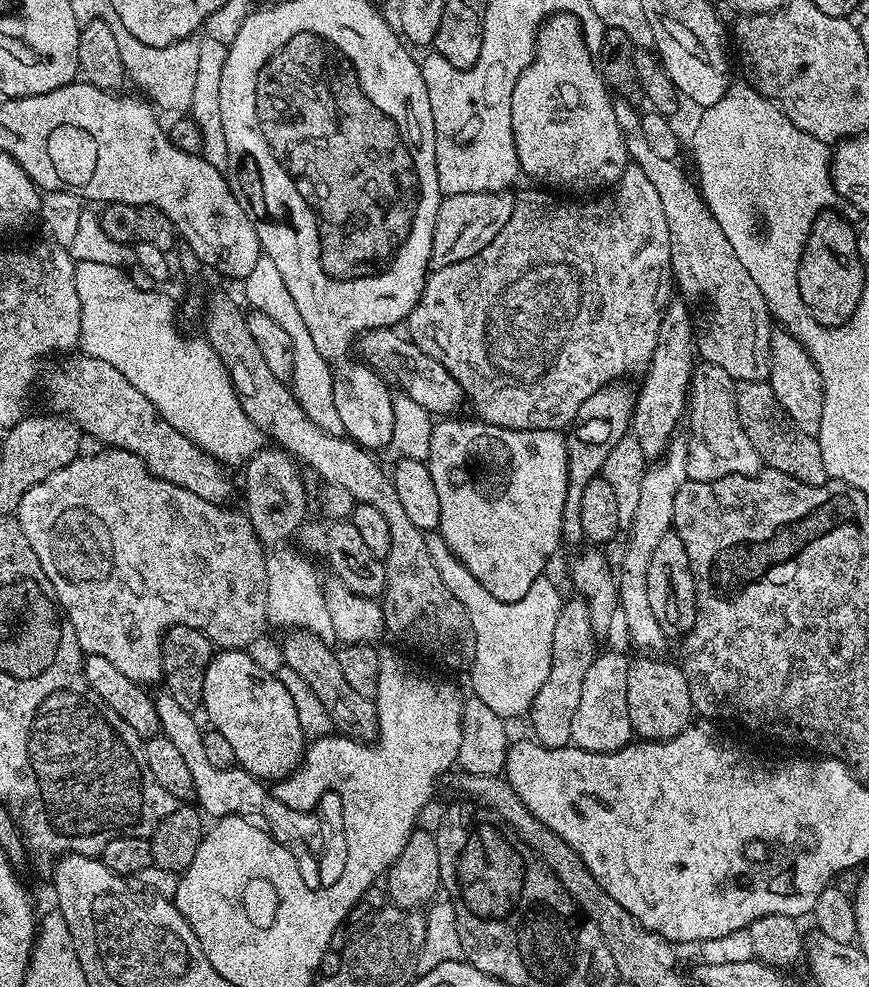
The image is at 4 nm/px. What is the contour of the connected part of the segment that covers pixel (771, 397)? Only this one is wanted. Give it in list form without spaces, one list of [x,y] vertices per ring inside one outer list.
[[[741,380],[736,384],[736,405],[738,422],[750,438],[750,446],[758,450],[761,461],[769,468],[790,474],[795,480],[810,486],[822,486],[830,479],[826,462],[822,462],[822,450],[819,439],[815,436],[804,436],[796,431],[792,420],[778,402],[772,385],[762,380]]]

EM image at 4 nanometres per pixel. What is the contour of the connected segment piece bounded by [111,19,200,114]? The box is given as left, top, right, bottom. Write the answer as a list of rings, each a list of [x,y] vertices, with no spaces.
[[[113,19],[111,26],[114,30],[114,38],[118,38],[125,77],[131,83],[133,80],[141,88],[139,91],[157,109],[165,108],[168,112],[180,112],[176,114],[187,113],[190,98],[194,94],[194,81],[198,71],[199,39],[179,40],[170,46],[155,48],[138,42],[138,38],[134,38],[134,34],[130,34],[130,30],[126,30],[126,26],[122,26],[120,20]]]

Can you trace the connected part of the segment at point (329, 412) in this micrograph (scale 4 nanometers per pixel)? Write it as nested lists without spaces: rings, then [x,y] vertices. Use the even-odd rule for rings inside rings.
[[[262,254],[254,265],[254,270],[250,270],[248,277],[242,281],[242,288],[245,298],[248,299],[249,309],[270,314],[270,318],[274,318],[274,322],[278,322],[278,326],[282,326],[282,330],[290,334],[290,342],[294,342],[294,366],[290,387],[310,422],[314,422],[314,426],[318,426],[323,432],[343,433],[342,421],[334,408],[332,368],[325,358],[322,358],[322,354],[314,350],[310,330],[306,330],[306,322],[302,322],[302,314],[298,314],[298,306],[294,306],[294,298],[290,298],[290,290],[286,290],[286,282],[282,282],[278,266],[274,266],[274,262],[270,262],[270,258]]]

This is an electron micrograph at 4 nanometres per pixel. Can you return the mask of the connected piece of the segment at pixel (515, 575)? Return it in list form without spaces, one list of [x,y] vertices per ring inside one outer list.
[[[440,418],[432,425],[430,434],[430,454],[426,461],[430,470],[430,478],[434,478],[434,491],[438,494],[438,510],[440,511],[439,533],[442,543],[459,558],[462,566],[482,582],[482,586],[494,598],[509,604],[526,598],[526,590],[534,586],[539,576],[545,575],[544,567],[548,559],[562,548],[562,510],[566,506],[566,490],[568,489],[568,441],[560,430],[514,430],[486,424],[479,418],[472,420],[456,420],[460,418]]]

